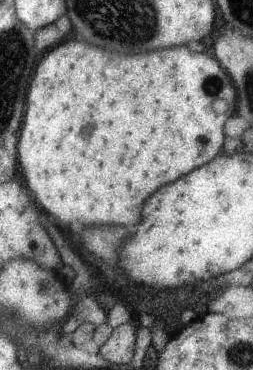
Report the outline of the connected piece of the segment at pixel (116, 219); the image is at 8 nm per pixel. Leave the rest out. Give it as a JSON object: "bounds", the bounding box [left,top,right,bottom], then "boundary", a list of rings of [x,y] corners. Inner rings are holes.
{"bounds":[16,39,236,228],"boundary":[[[73,39],[63,41],[57,47],[49,49],[39,59],[27,87],[25,113],[23,113],[23,121],[19,125],[19,137],[17,137],[16,158],[19,161],[19,167],[23,163],[21,173],[25,179],[25,187],[37,201],[39,211],[59,228],[67,227],[69,223],[76,221],[81,225],[135,225],[139,221],[141,203],[143,199],[147,199],[147,195],[151,195],[161,185],[171,183],[177,177],[189,173],[191,169],[207,163],[219,153],[225,138],[222,131],[223,123],[236,111],[235,98],[231,77],[210,52],[191,53],[187,47],[173,47],[173,49],[159,49],[143,55],[117,55],[111,51],[103,51],[99,47],[91,47],[83,41],[73,41]]]}

